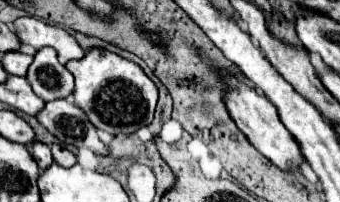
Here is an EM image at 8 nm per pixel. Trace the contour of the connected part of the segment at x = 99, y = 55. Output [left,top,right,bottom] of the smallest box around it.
[66,49,158,135]

